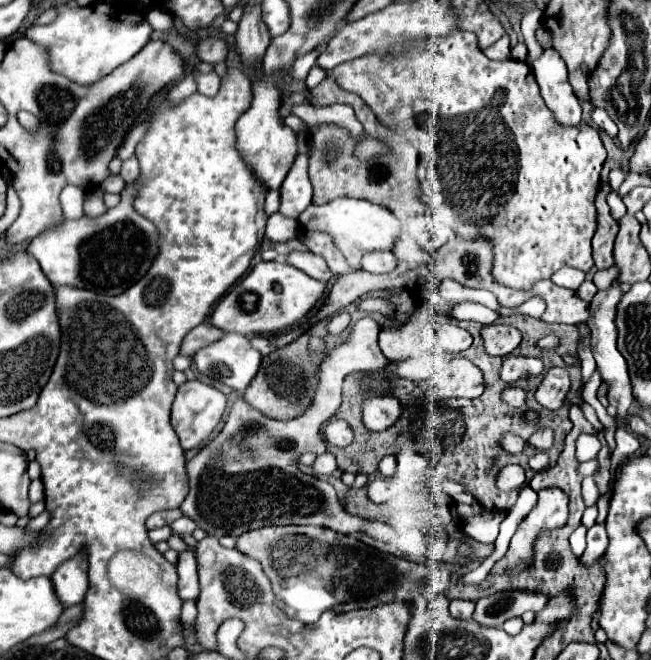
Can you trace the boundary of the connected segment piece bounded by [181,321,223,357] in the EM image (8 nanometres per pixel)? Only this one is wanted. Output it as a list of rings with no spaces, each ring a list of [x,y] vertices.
[[[201,323],[197,325],[185,339],[183,339],[183,345],[181,345],[181,355],[189,355],[193,357],[199,349],[211,345],[213,341],[219,341],[223,337],[223,331],[213,327],[211,323]]]

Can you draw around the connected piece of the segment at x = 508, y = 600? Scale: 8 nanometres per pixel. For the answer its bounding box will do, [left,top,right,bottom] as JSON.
[473,591,547,627]

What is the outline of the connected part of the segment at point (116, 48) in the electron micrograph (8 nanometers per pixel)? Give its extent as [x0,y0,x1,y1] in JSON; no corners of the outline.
[29,1,153,85]

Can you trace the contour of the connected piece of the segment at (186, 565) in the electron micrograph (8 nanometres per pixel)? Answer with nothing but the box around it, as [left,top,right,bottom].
[177,547,199,601]

